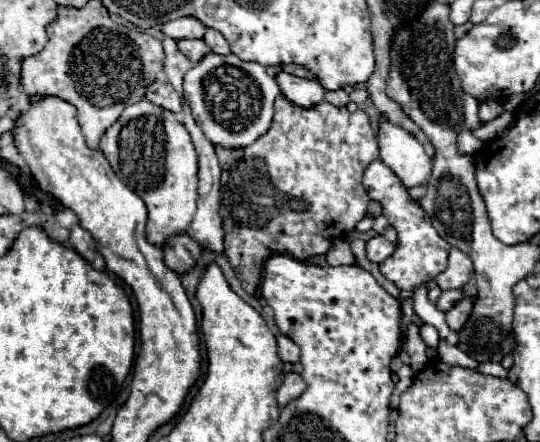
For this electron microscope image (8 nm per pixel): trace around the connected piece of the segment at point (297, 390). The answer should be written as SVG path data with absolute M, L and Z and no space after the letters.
M287 373L285 379L283 379L283 385L281 385L279 391L277 391L277 405L283 409L289 401L297 399L305 389L307 389L307 385L305 385L305 381L301 379L301 375L297 375L297 373Z

